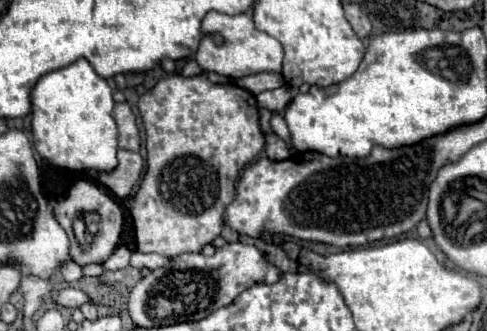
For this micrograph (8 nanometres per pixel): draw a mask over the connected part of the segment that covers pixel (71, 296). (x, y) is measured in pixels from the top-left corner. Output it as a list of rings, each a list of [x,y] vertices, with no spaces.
[[[64,288],[64,290],[60,290],[56,302],[62,304],[62,306],[66,306],[66,308],[80,308],[82,304],[86,304],[86,302],[94,302],[94,300],[92,300],[86,292],[82,292],[82,290],[76,290],[76,288]]]

